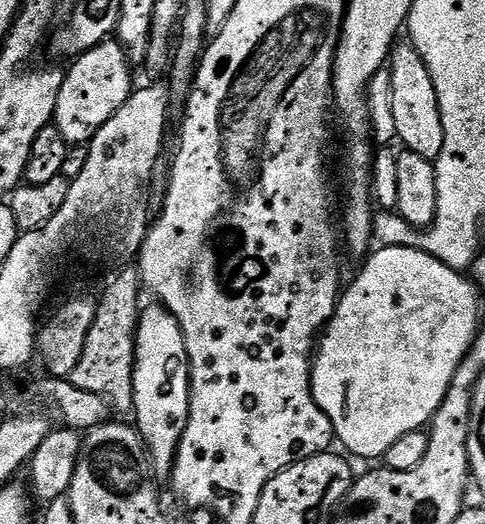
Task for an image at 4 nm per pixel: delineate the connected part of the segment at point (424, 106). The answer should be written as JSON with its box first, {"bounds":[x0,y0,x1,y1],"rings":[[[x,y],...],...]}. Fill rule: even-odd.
{"bounds":[388,42,444,161],"rings":[[[409,42],[395,43],[388,61],[391,74],[392,116],[395,119],[395,134],[402,142],[401,147],[412,154],[420,154],[420,158],[435,161],[444,150],[444,122],[440,118],[440,102],[436,98],[436,86],[432,86],[432,74],[428,74],[428,66],[424,66],[424,58]]]}

